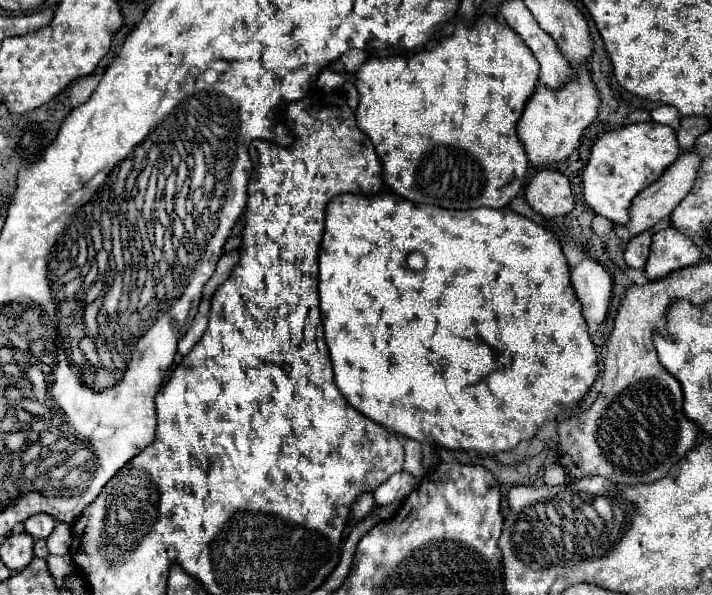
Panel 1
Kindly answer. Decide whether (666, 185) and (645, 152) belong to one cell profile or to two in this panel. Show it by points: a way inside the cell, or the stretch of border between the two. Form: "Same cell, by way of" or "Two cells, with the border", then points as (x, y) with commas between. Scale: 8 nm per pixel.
Two cells, with the border (631, 204), (639, 192), (642, 192), (647, 186), (651, 186), (653, 182), (656, 182), (661, 177), (661, 174), (675, 163), (680, 153)

